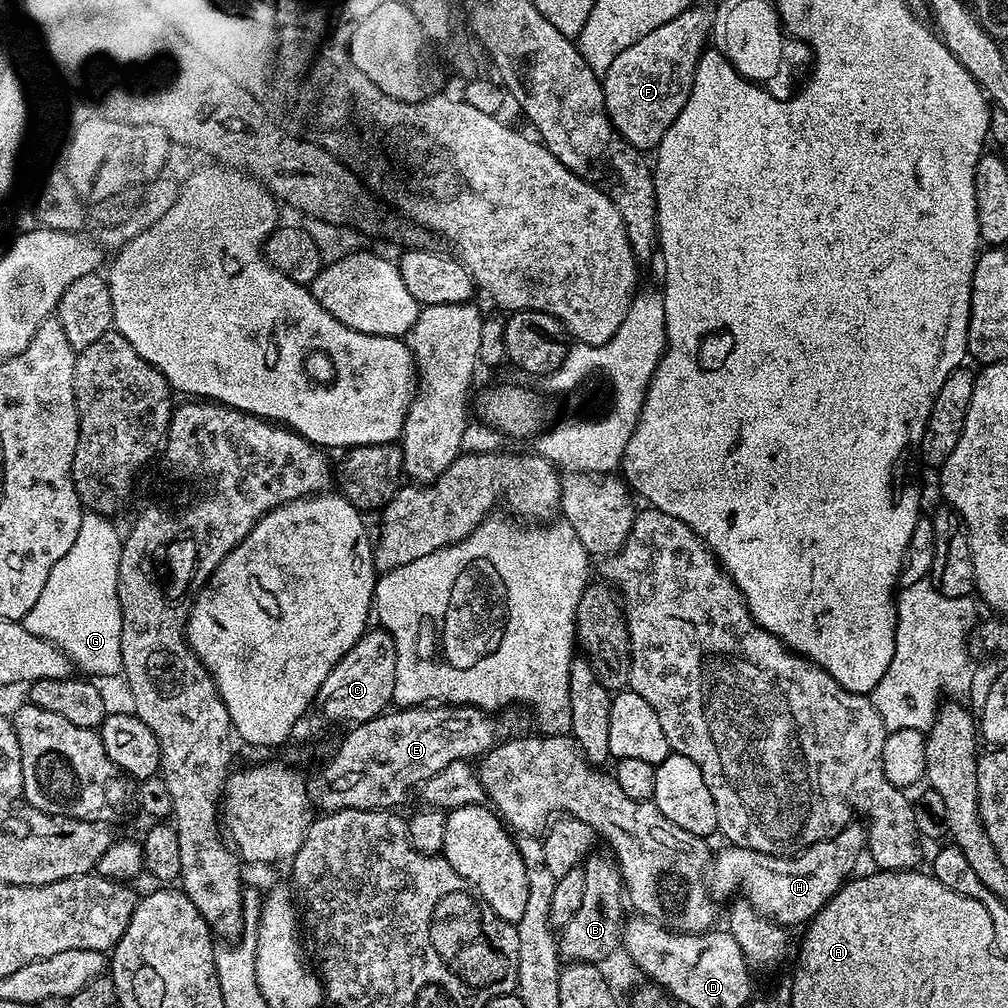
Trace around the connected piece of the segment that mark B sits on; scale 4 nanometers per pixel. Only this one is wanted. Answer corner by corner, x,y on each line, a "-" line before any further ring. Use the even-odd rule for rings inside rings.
593,850
588,853
582,865
586,874
582,903
574,918
559,929
559,958
564,962
587,962
600,964
615,948
622,944
626,915
624,880
620,876
620,866
611,851

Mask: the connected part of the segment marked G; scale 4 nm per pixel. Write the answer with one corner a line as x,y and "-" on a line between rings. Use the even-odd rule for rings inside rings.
85,511
84,522
80,527
79,538
76,540
70,554
66,558
62,558
58,562
58,566
54,566
54,570
50,574
50,578
46,582
46,590
42,590
42,598
38,598
38,602
34,606
34,610
30,610
23,618
23,626
26,630
30,630
30,634
34,634
38,638
43,640
48,640
50,643
56,645
56,647
61,648
66,655
68,655
69,660
72,661
73,665
77,669
80,668
89,677
92,676
120,676
122,672
122,622
124,621
124,615
120,609
120,553
122,551
122,532
115,528
113,521
107,516
100,516
96,512

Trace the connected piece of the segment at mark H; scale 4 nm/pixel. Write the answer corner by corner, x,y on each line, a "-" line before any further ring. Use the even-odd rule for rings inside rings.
853,822
838,834
822,842
814,842
814,846
803,848
799,854
790,856
771,856
745,848
724,846
711,861
710,887
717,897
731,897
736,894
731,892
741,888
744,891
741,892
743,899
749,900
763,916
785,926
804,926
857,871
856,859
860,851
865,851
867,843
865,825

